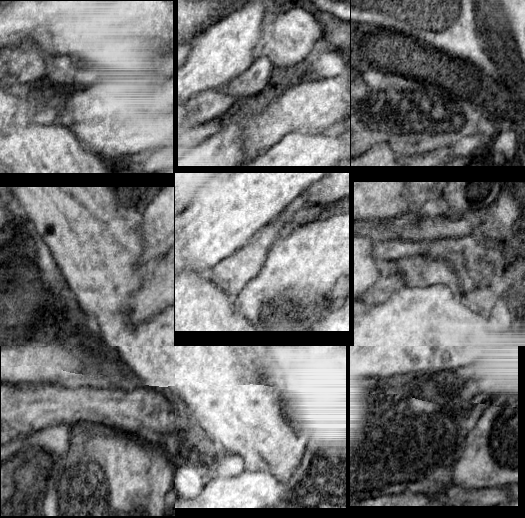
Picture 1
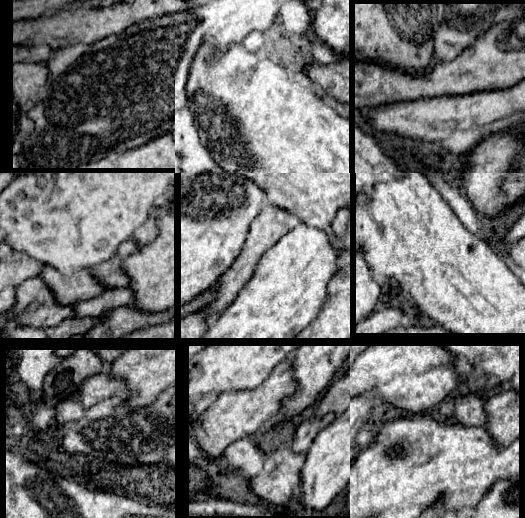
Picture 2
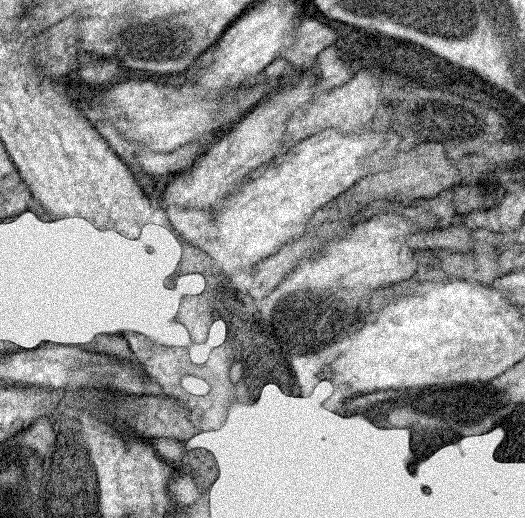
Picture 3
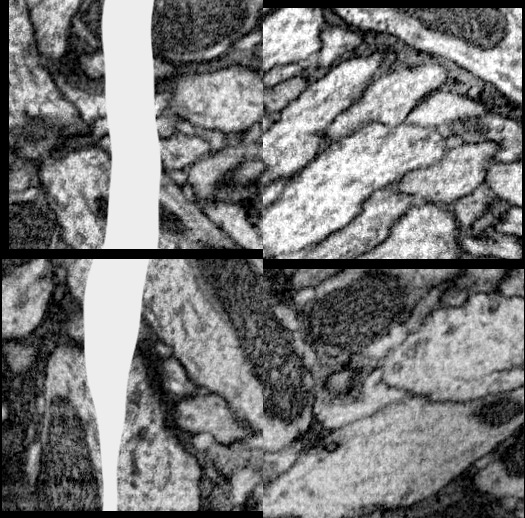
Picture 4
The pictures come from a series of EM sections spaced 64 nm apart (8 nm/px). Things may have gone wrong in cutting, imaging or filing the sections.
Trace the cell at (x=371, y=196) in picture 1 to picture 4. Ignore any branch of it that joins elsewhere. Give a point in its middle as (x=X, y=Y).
(x=463, y=167)

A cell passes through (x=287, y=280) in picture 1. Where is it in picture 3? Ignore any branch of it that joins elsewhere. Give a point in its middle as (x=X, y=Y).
(x=374, y=254)

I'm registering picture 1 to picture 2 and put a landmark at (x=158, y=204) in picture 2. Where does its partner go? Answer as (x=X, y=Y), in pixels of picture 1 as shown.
(x=340, y=310)

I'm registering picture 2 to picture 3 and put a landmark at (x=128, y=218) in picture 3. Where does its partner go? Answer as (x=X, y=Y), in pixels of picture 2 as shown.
(x=408, y=260)

